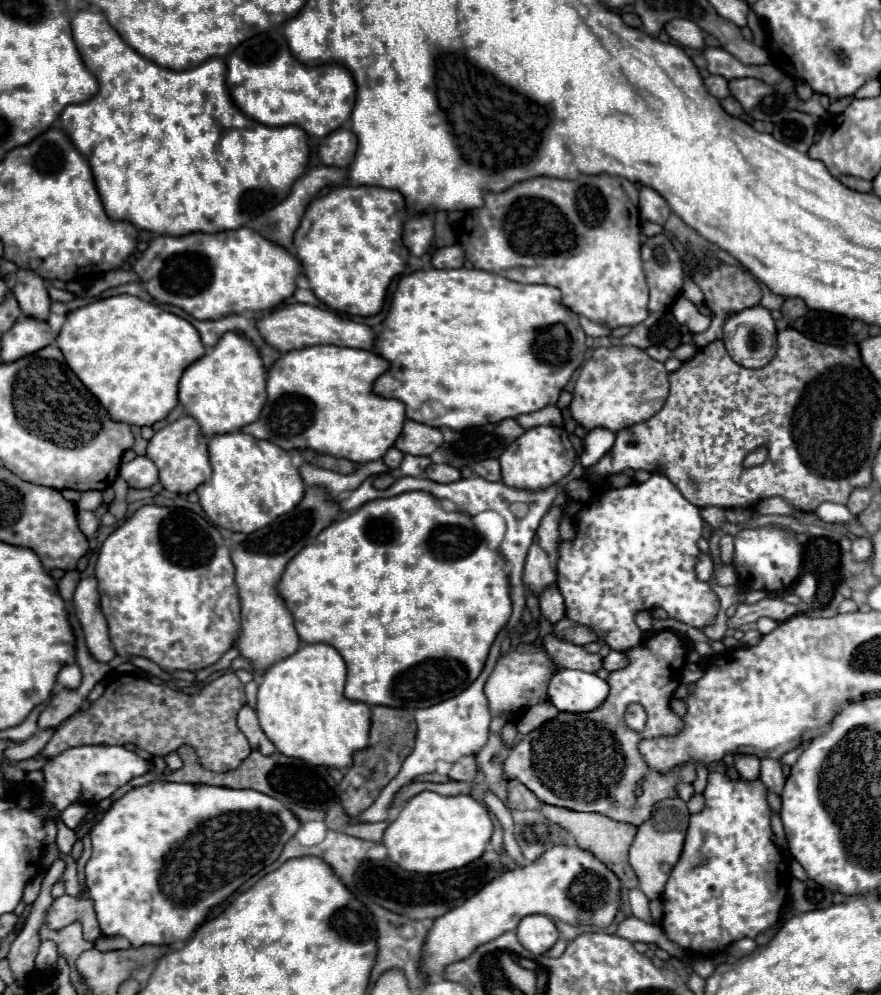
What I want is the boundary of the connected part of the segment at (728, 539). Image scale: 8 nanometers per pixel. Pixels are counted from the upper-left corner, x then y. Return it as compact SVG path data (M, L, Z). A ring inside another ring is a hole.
M722 535L720 539L720 559L722 563L730 565L732 563L732 535Z

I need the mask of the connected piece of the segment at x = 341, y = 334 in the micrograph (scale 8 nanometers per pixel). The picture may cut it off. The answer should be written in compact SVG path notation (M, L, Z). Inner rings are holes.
M290 303L284 305L256 321L256 327L262 335L262 339L276 347L280 353L300 349L300 347L310 347L310 345L320 345L320 343L332 343L340 347L358 347L358 349L372 349L374 347L374 331L364 325L356 323L350 319L342 319L336 313L328 309L318 309L312 305L302 305L302 303Z

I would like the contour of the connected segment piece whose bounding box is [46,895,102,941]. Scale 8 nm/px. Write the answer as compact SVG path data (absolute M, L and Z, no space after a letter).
M62 895L62 897L54 899L54 903L46 915L46 923L52 929L62 929L74 921L80 921L84 925L88 941L96 941L102 935L96 913L94 913L92 899L88 899L84 895L80 895L80 897Z

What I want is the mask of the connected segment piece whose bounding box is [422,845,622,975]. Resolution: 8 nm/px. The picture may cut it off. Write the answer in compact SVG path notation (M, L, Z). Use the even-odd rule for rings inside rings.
M556 845L532 863L504 871L472 895L472 899L466 899L460 907L436 919L424 943L422 969L428 975L440 975L446 965L466 959L476 947L506 931L514 931L522 917L532 913L542 913L568 925L608 927L622 905L622 897L618 893L622 885L618 883L618 877L590 851L576 845Z

